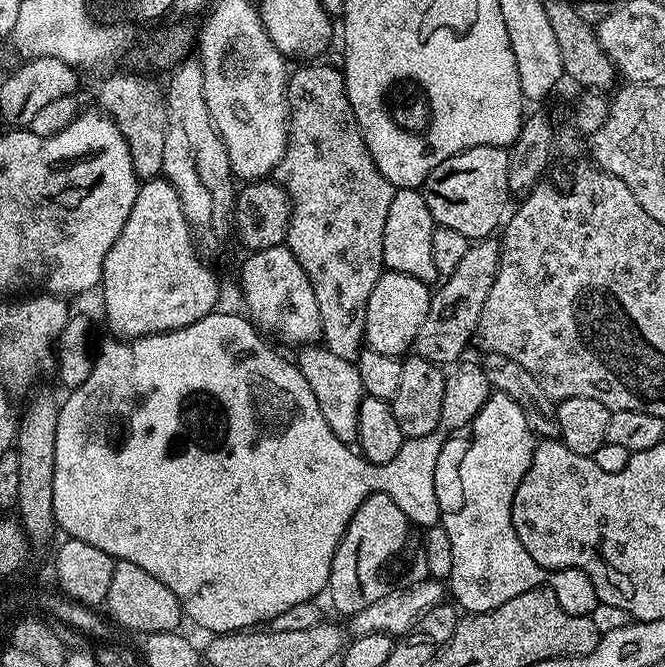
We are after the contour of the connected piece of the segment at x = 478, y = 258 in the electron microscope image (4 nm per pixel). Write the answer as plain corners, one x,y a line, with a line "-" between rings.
485,238
469,243
462,262
458,262
454,274
443,281
440,289
432,292
430,310
426,314
426,322
422,322
422,330
414,345
415,355
426,358
441,366
452,366
461,359
468,339
477,335
482,306
486,306
486,298
490,294
490,286
494,286
496,271
500,265
500,240

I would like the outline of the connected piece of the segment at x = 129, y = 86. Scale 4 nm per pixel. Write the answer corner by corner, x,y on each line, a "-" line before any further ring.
116,72
108,76
100,84
96,96
100,99
99,107
118,126
122,138
126,138
126,146
130,146
130,158
134,162
134,170
141,181
157,179
162,173
162,153
166,147
166,122
168,114
164,103
164,92
152,80
144,76
135,76
132,72

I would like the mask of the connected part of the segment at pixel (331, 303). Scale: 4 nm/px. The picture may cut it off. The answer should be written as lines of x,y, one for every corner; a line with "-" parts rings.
308,62
291,73
288,78
288,110
290,131
288,148
278,162
274,179
283,184
292,204
288,223
286,246
298,258
298,266
306,270
310,286
314,286
314,298
320,307
320,335
323,347
329,348
338,358
355,362
360,349
365,347
366,302
370,302
370,290
385,271
382,254
382,234
386,230
386,214
390,211
392,183
374,166
370,150
362,138
362,130
354,118
350,98
346,94
344,73
339,67
324,62

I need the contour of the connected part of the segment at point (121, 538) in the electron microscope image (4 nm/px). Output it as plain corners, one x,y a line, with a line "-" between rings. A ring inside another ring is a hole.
217,310
173,332
159,332
129,340
111,338
101,348
99,345
90,378
86,378
82,386
71,389
67,393
68,401
65,399
61,403
58,438
54,446
54,514
57,529
65,532
65,537
90,542
90,546
106,550
106,554
110,554
115,561
125,560
134,562
134,566
142,566
146,574
158,578
162,586
167,586
174,593
181,613
187,619
189,616
198,627
205,628
208,634
252,630
267,625
278,618
278,614
290,610
290,606
298,606
298,602
316,600
319,592
327,589
334,554
346,526
350,526
350,518
354,518
356,505
375,492
384,492
390,498
400,496
400,484
408,484
408,480
404,480
404,472
420,472
420,504
424,504
424,512
440,512
435,496
435,467
446,439
443,431
437,430
413,440
405,439
398,454
385,464
369,464
359,454
348,456
349,449
340,441
338,434
330,430
326,418
322,418
322,410
318,410
318,401
314,398
314,390
310,390
310,382
302,378
299,368
289,357
287,360
271,348
273,345
261,335
251,319
241,316

